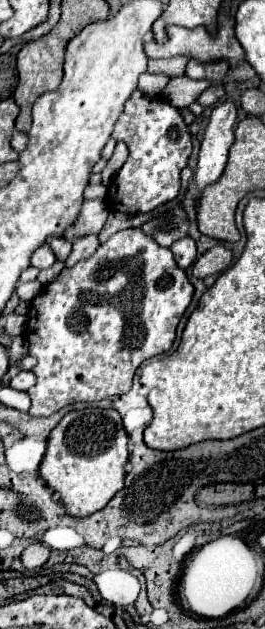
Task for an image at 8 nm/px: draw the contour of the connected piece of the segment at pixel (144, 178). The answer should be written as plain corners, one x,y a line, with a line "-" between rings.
135,90
117,120
111,138
117,142
127,140
129,158
105,196
109,210
123,214
147,214
157,206
171,202
179,194
181,170
187,166
193,150
191,134
179,108
171,106
161,96
149,96

